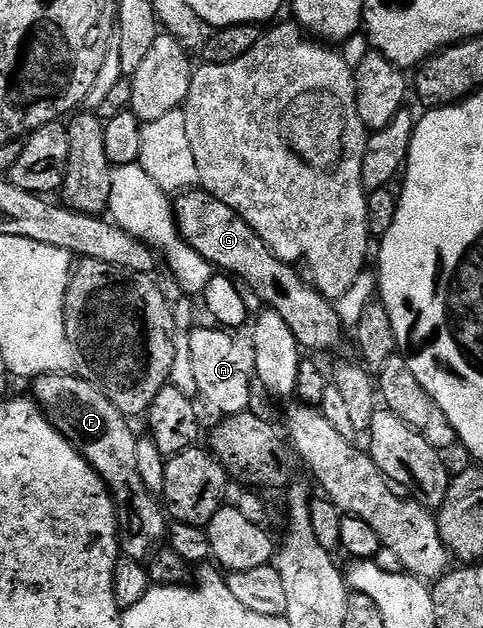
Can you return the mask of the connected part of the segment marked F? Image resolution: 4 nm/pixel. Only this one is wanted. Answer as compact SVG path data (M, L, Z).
M43 373L31 382L31 396L44 410L49 421L68 438L80 454L98 471L112 492L116 505L116 523L120 526L120 551L123 556L143 562L165 540L169 532L166 510L161 498L146 491L138 475L137 434L132 434L129 418L102 395L89 381L72 373Z

